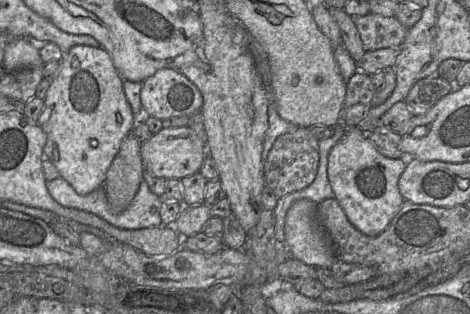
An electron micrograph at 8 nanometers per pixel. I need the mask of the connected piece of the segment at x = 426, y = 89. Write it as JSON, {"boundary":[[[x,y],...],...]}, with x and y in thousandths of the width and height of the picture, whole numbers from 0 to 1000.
{"boundary":[[[926,232],[891,255],[874,280],[860,325],[879,369],[902,366],[964,283],[964,261],[955,261]]]}

